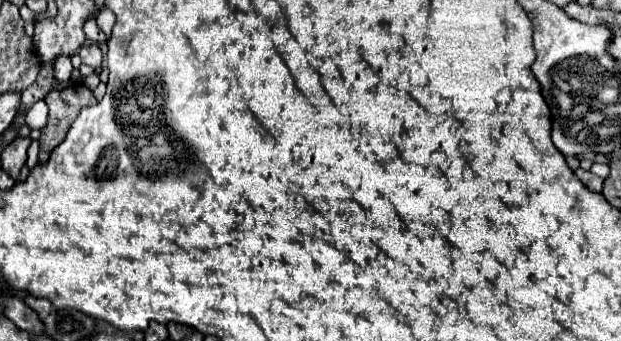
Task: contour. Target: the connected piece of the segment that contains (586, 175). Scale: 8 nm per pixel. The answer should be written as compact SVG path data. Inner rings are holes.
M577 169L575 175L581 179L581 183L583 183L587 189L591 189L591 191L595 191L595 193L601 193L603 179L599 179L597 175L593 175L591 171L585 171L585 169Z

